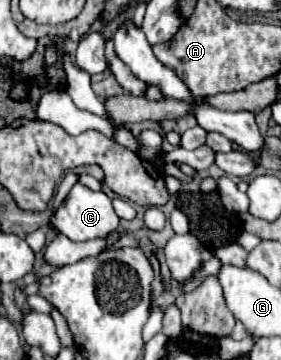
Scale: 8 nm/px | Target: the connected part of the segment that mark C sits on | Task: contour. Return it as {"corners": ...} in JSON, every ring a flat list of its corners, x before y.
{"corners":[[74,184,74,188,66,196,66,200,62,202,62,206,58,208,56,218,54,218,54,226,58,228,58,232,68,236,74,242,108,238,112,232,116,232,118,224,120,224,120,218,116,216,110,198,104,192,92,192,82,184]]}

